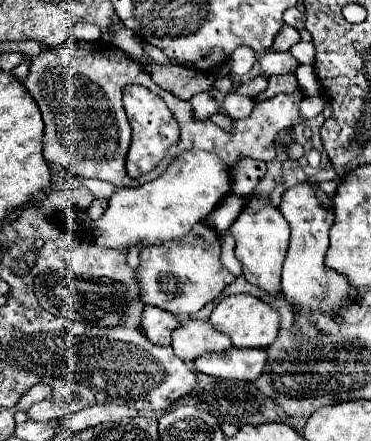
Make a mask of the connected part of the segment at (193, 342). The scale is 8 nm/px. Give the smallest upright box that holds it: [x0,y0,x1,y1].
[171,320,233,364]

